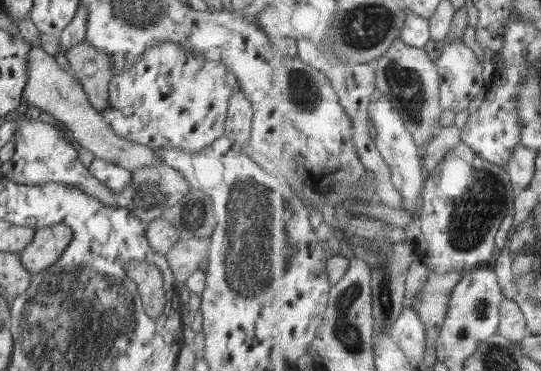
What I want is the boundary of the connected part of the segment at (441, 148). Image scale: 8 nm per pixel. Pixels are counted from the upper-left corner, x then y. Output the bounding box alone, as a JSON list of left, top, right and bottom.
[425,125,464,173]

